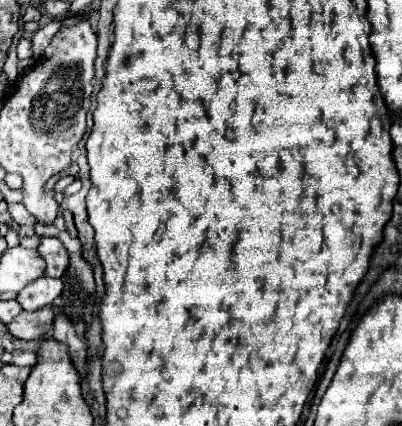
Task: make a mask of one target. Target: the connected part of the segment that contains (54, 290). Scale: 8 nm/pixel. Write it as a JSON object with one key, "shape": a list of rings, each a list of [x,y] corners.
{"shape":[[[41,276],[37,280],[33,280],[31,284],[27,284],[19,296],[17,302],[25,308],[25,310],[39,310],[47,304],[53,304],[55,298],[61,296],[63,284],[61,280],[51,280],[49,276]]]}

